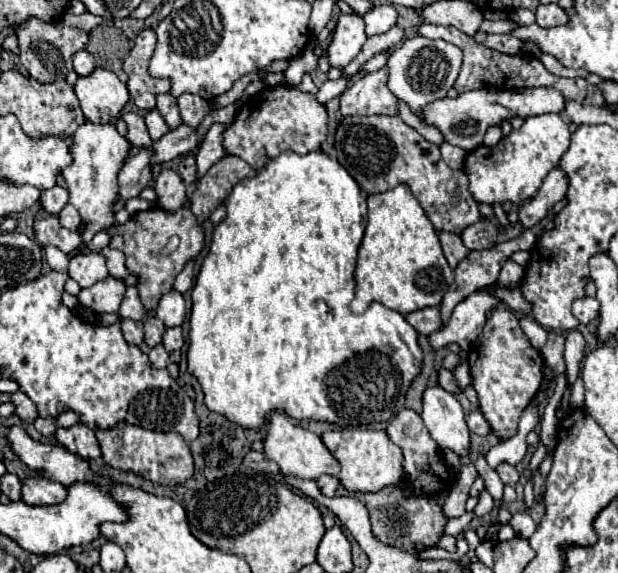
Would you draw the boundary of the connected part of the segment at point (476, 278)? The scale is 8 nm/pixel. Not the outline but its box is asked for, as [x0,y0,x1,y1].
[439,218,553,322]

